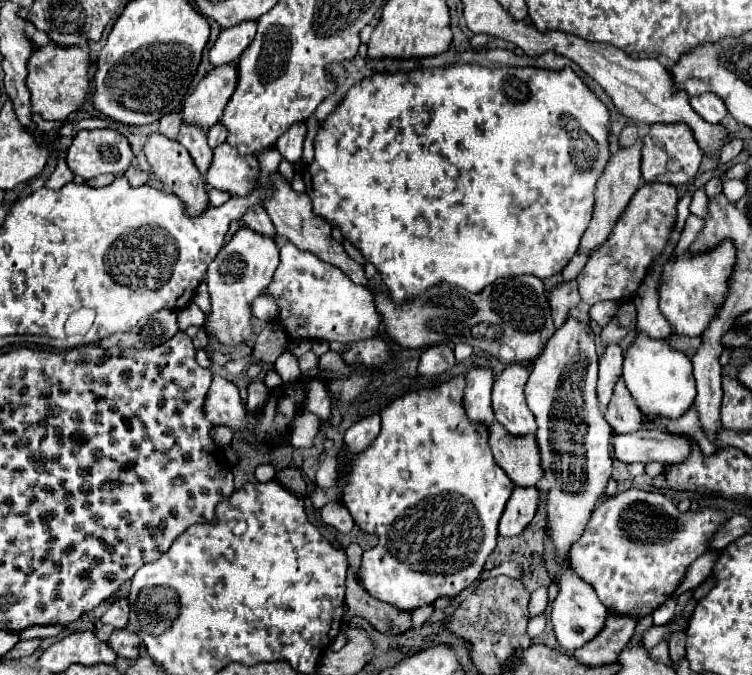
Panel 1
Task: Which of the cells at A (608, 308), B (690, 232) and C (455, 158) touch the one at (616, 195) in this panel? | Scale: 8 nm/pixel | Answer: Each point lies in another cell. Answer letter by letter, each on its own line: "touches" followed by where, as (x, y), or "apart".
A: apart
B: apart
C: touches (592, 202)

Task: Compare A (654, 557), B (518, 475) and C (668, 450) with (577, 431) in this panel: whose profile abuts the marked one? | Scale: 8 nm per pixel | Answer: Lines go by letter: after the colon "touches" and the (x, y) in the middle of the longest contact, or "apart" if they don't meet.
A: touches (586, 524)
B: touches (539, 454)
C: touches (611, 447)

